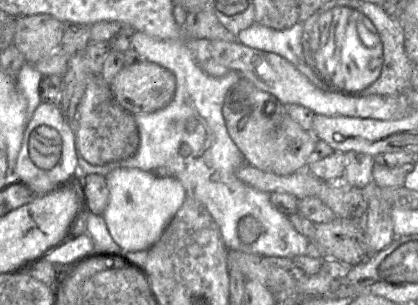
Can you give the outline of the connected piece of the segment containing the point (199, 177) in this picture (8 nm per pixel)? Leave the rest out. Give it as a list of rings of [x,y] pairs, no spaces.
[[[136,32],[130,44],[144,60],[173,73],[176,80],[174,98],[159,111],[134,116],[140,137],[135,155],[103,166],[90,165],[78,157],[79,174],[105,177],[116,168],[151,171],[166,167],[181,182],[187,195],[203,204],[211,214],[227,249],[282,258],[305,255],[309,240],[293,227],[288,216],[271,204],[271,193],[248,186],[236,176],[237,169],[246,161],[227,131],[222,107],[228,90],[240,80],[239,73],[230,71],[222,77],[206,74],[183,41],[160,40]]]

